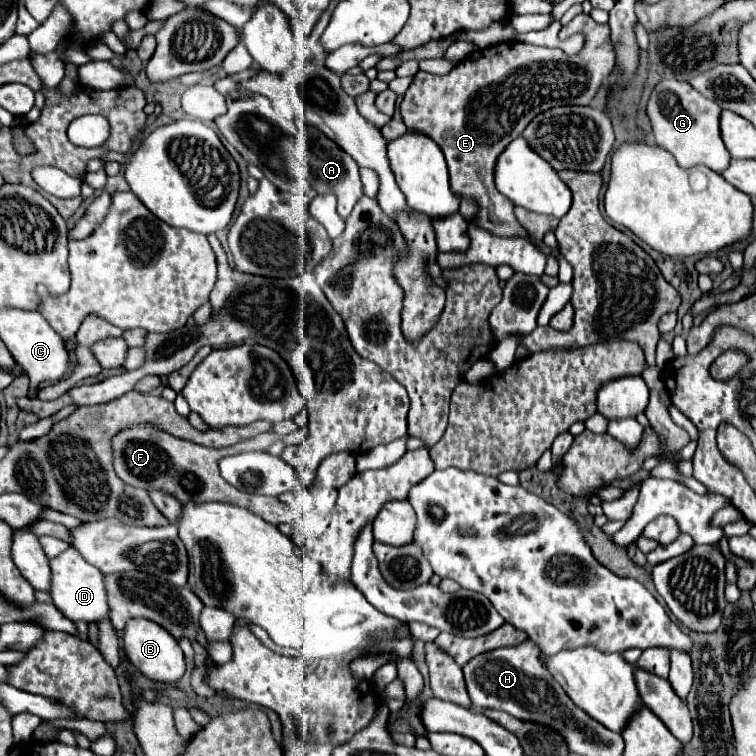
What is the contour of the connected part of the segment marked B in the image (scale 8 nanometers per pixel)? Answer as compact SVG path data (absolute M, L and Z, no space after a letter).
M133 619L127 623L123 631L123 643L127 659L135 669L139 669L145 677L157 681L157 683L177 683L185 673L185 657L175 639L163 631L157 623L151 623L149 619Z

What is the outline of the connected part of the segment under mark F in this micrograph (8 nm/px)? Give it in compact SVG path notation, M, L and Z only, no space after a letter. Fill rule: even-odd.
M141 423L141 425L121 429L111 439L111 449L113 449L115 473L131 487L139 487L145 491L153 491L153 489L163 491L163 493L173 495L179 503L211 503L211 501L231 503L231 505L253 511L255 515L259 515L271 525L279 525L279 523L293 523L289 505L281 503L277 497L243 493L231 487L229 483L225 483L225 479L219 473L219 459L227 455L237 455L241 451L267 451L275 441L277 441L275 431L267 431L227 449L209 449L209 447L179 439L175 435L169 435L151 423ZM165 457L167 457L167 469L165 469Z

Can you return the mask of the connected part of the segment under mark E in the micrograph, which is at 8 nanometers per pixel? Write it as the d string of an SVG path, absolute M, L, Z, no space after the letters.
M581 13L581 15L577 15L571 23L567 23L567 25L559 31L559 39L567 39L567 37L571 37L571 35L575 35L575 33L581 33L581 35L585 37L585 45L583 45L583 49L581 49L577 55L571 55L571 57L569 57L569 55L565 55L561 49L549 49L549 47L537 47L537 45L507 41L507 43L499 43L499 45L493 45L493 47L487 47L487 49L477 49L477 51L473 51L471 55L465 57L465 61L457 63L457 65L451 69L451 73L447 73L447 75L433 75L433 73L419 71L419 73L413 77L413 83L409 85L409 89L407 89L405 97L403 97L401 115L403 115L403 121L405 121L407 129L409 129L409 131L415 131L415 133L427 135L429 139L433 139L433 141L441 147L441 151L443 151L443 155L445 155L445 159L447 159L447 165L449 165L451 189L453 189L453 191L459 191L461 197L475 197L475 199L479 201L481 213L479 213L477 223L479 223L481 227L485 227L485 229L491 229L493 233L529 237L529 235L523 231L523 227L519 227L519 223L515 223L513 203L511 203L505 195L501 195L501 193L497 191L497 187L495 187L495 177L493 177L493 173L495 173L495 163L497 163L499 155L503 153L503 149L505 149L513 139L519 137L519 133L523 131L523 127L527 127L527 123L529 123L535 115L539 115L539 113L543 113L543 111L547 111L547 109L551 109L551 107L555 107L555 105L589 105L591 99L595 97L595 93L599 91L599 87L603 85L603 81L605 81L605 79L609 77L609 73L611 73L611 67L613 67L613 63L615 63L615 55L613 55L613 47L611 47L611 39L609 39L609 25L599 25L599 23L595 23L589 15Z

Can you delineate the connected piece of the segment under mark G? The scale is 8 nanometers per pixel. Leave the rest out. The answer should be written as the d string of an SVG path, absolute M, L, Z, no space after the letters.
M663 79L651 93L647 115L653 125L655 143L669 151L679 167L691 169L697 165L705 165L717 173L723 173L729 167L731 155L723 143L719 129L721 107L713 99L699 95L699 91L689 83Z

